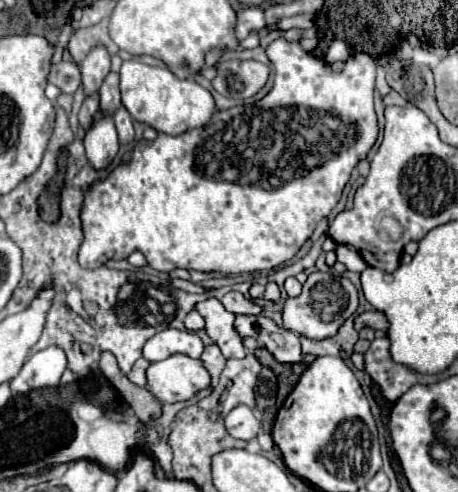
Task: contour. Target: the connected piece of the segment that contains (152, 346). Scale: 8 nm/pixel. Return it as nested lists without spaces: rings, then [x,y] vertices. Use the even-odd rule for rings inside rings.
[[[164,329],[156,333],[144,345],[144,359],[148,361],[162,361],[174,353],[184,353],[198,359],[204,351],[202,339],[192,331],[178,331],[178,329]]]

